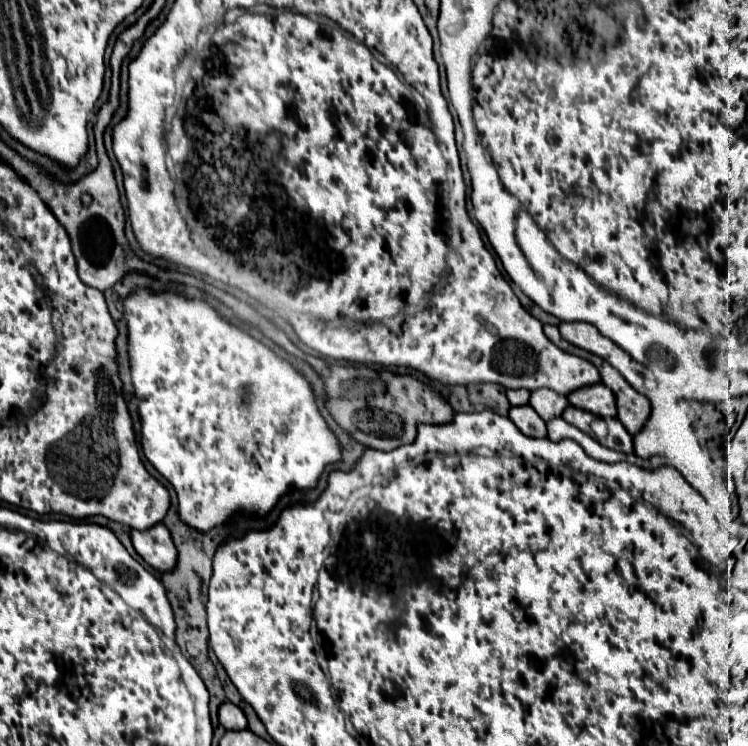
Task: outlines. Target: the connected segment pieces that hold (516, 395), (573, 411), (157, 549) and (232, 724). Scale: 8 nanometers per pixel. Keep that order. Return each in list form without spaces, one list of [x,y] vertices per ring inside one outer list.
[[[508,390],[508,400],[510,400],[512,406],[528,404],[528,398],[530,398],[528,390]]]
[[[568,406],[568,408],[564,410],[562,418],[564,418],[566,422],[570,422],[572,426],[580,428],[582,432],[592,434],[592,430],[590,430],[590,422],[594,420],[594,414],[586,412],[586,410],[580,410],[580,408],[574,408],[574,406]]]
[[[156,524],[146,532],[132,530],[132,544],[146,564],[160,572],[172,572],[178,562],[178,550],[164,524]]]
[[[224,702],[220,706],[218,718],[220,718],[220,724],[226,730],[246,730],[248,728],[248,722],[246,722],[244,712],[236,704],[232,704],[232,702]]]

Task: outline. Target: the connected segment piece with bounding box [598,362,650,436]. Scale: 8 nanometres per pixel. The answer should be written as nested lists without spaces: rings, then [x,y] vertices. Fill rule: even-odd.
[[[604,362],[600,368],[602,382],[614,392],[616,404],[618,404],[618,420],[626,426],[626,430],[634,436],[642,430],[650,416],[650,400],[636,392],[618,370],[614,370],[608,362]]]

